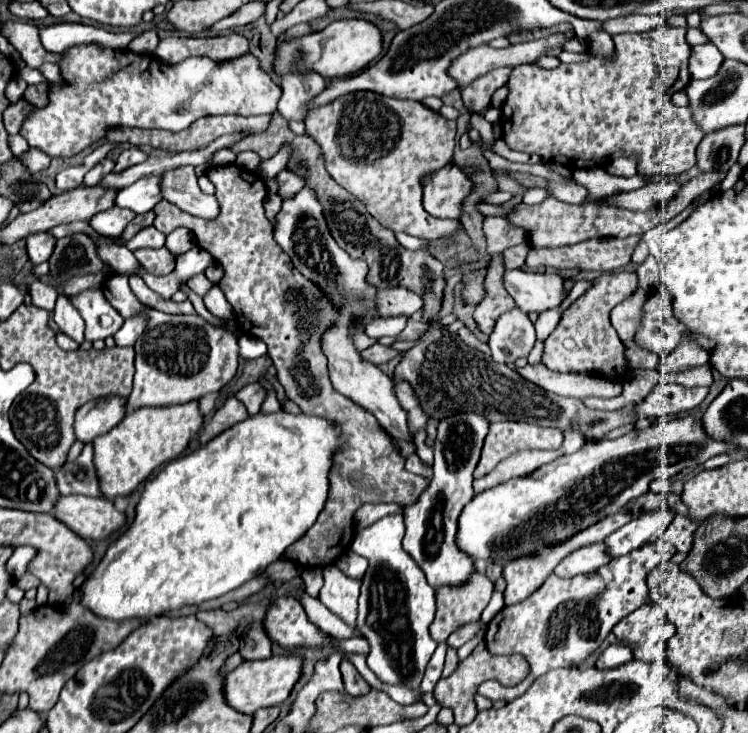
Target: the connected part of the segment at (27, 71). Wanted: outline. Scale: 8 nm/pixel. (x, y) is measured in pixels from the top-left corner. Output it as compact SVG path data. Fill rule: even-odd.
M24 67L24 69L20 71L20 77L22 77L22 79L24 79L28 85L44 81L44 75L42 75L38 69L32 69L32 67Z

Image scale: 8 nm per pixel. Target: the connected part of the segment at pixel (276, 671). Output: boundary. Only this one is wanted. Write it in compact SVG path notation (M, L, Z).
M282 655L282 657L272 657L272 659L262 659L262 661L246 661L238 669L234 669L226 681L224 681L224 699L230 707L244 715L252 715L260 707L268 705L280 705L292 691L294 683L300 677L300 667L302 659L296 655Z

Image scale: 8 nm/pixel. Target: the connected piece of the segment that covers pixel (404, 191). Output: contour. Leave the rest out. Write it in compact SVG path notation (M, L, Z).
M356 91L334 99L324 107L314 107L306 117L306 131L322 147L326 157L326 169L332 179L358 197L370 215L374 215L384 227L392 231L404 231L414 237L424 239L452 239L452 233L460 229L456 221L442 221L428 215L422 207L422 185L420 177L432 173L452 161L454 139L456 139L456 121L444 119L440 113L430 111L418 101L392 99L374 91Z

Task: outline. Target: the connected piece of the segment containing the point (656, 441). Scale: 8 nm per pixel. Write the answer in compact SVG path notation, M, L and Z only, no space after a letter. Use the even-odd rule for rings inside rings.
M694 417L654 423L648 429L630 431L628 435L612 441L588 441L580 451L572 455L562 455L560 459L546 463L544 467L540 467L540 471L534 471L532 475L510 479L500 487L478 493L460 513L456 545L460 547L460 551L466 551L466 555L472 555L474 559L486 559L498 565L506 565L512 559L520 559L524 555L538 555L544 547L564 543L564 539L570 539L572 535L576 535L576 531L584 531L584 527L598 523L600 519L604 519L604 515L614 515L630 499L644 495L652 479L670 479L686 467L704 463L712 455L732 451L732 445L710 439L704 433L700 421L696 421Z

